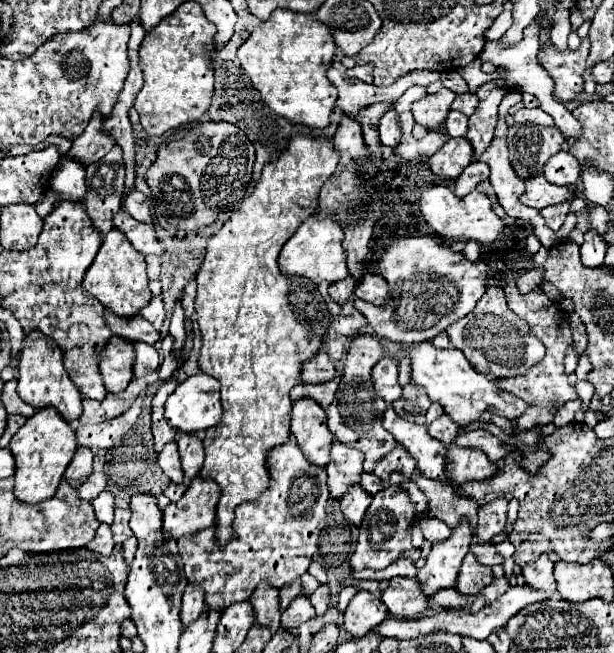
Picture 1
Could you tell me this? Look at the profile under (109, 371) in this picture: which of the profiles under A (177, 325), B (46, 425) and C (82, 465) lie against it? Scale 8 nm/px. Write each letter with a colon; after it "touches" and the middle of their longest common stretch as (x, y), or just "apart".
A: apart
B: apart
C: apart

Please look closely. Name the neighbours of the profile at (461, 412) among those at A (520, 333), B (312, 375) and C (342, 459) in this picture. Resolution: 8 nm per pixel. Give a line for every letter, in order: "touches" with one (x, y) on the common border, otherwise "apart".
A: touches (472, 363)
B: apart
C: apart

